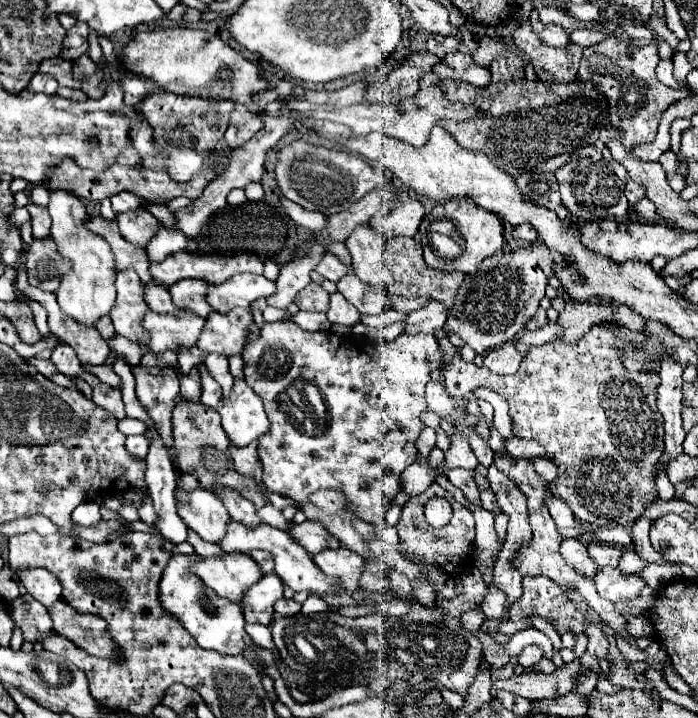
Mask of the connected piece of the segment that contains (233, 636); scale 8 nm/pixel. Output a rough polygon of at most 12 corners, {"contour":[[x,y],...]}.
{"contour":[[173,556],[159,600],[205,650],[243,656],[253,644],[239,604]]}

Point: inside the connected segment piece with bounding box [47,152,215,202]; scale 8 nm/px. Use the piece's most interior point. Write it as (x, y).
(86, 185)

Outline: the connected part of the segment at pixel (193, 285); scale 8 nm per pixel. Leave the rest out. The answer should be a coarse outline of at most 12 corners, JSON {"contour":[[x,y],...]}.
{"contour":[[181,280],[171,296],[203,318],[211,314],[205,280]]}

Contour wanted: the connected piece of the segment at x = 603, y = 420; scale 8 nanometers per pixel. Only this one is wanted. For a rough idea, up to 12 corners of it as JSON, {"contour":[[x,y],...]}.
{"contour":[[601,322],[529,346],[519,372],[443,384],[503,396],[513,434],[561,468],[579,520],[625,526],[657,498],[659,374],[629,372]]}

